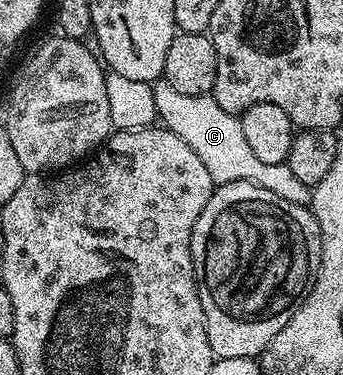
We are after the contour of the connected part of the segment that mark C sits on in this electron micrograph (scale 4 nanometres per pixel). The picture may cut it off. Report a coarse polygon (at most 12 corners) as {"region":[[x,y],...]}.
{"region":[[153,86],[158,122],[201,157],[212,184],[249,181],[302,207],[312,188],[265,165],[239,115],[211,95]]}

